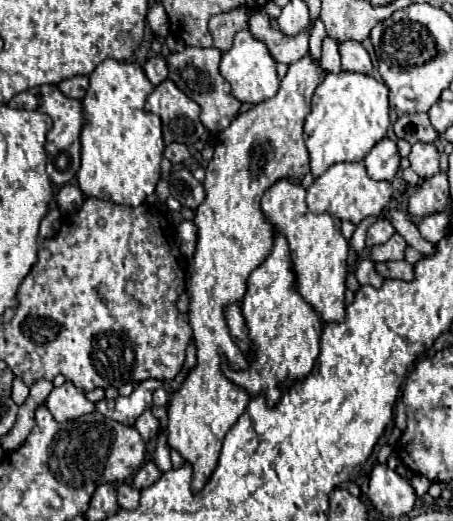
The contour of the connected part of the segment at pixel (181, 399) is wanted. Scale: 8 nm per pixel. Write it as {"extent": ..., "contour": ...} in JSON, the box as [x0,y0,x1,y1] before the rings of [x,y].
{"extent":[168,52,324,494],"contour":[[[310,52],[290,64],[274,98],[240,114],[216,136],[214,158],[206,168],[206,200],[196,210],[194,224],[198,228],[198,244],[186,278],[186,290],[190,294],[188,316],[194,330],[194,342],[198,342],[198,366],[190,370],[186,382],[178,394],[172,396],[168,406],[168,444],[192,466],[194,494],[198,494],[210,480],[218,464],[226,430],[234,426],[250,402],[250,396],[226,380],[220,370],[222,354],[234,370],[246,368],[244,354],[230,338],[224,320],[224,306],[240,302],[246,292],[250,272],[256,270],[272,250],[272,228],[260,210],[264,192],[282,178],[296,184],[310,172],[308,150],[302,138],[302,122],[306,118],[306,110],[310,110],[310,98],[322,78],[324,70]]]}

